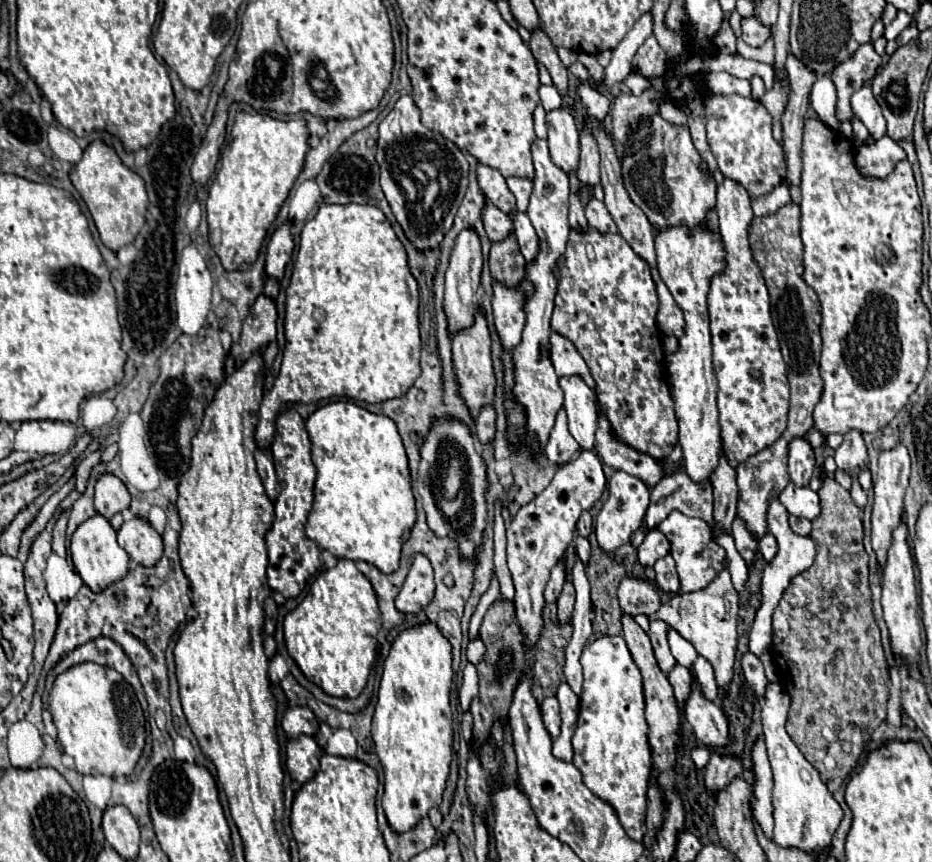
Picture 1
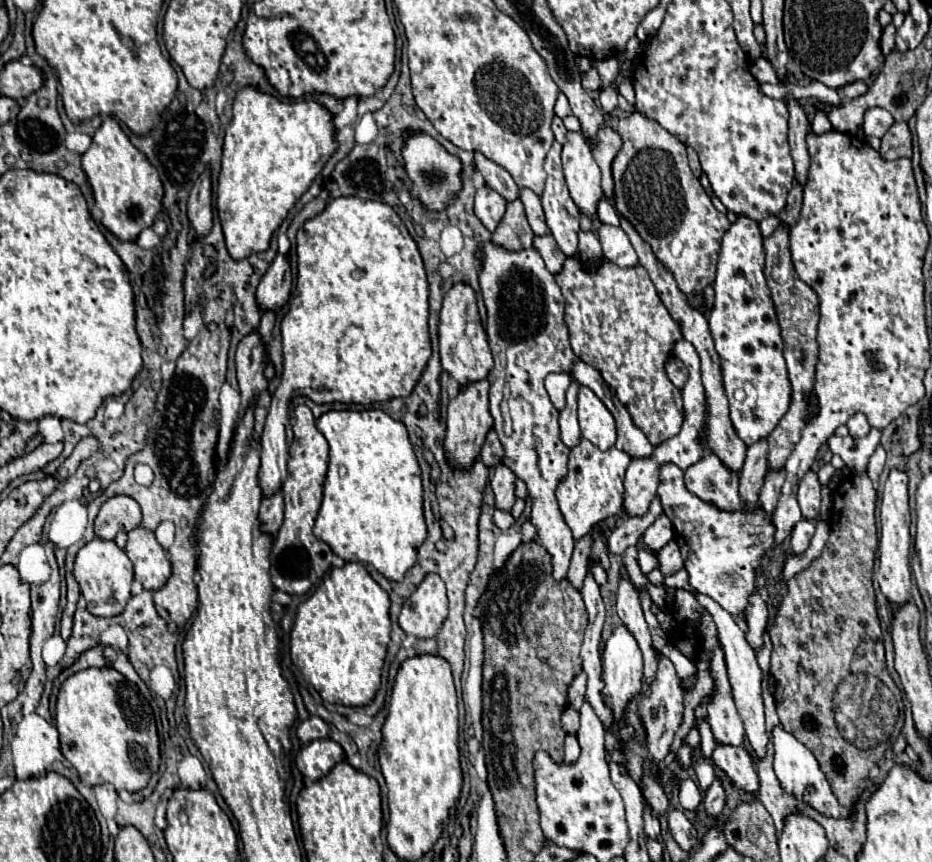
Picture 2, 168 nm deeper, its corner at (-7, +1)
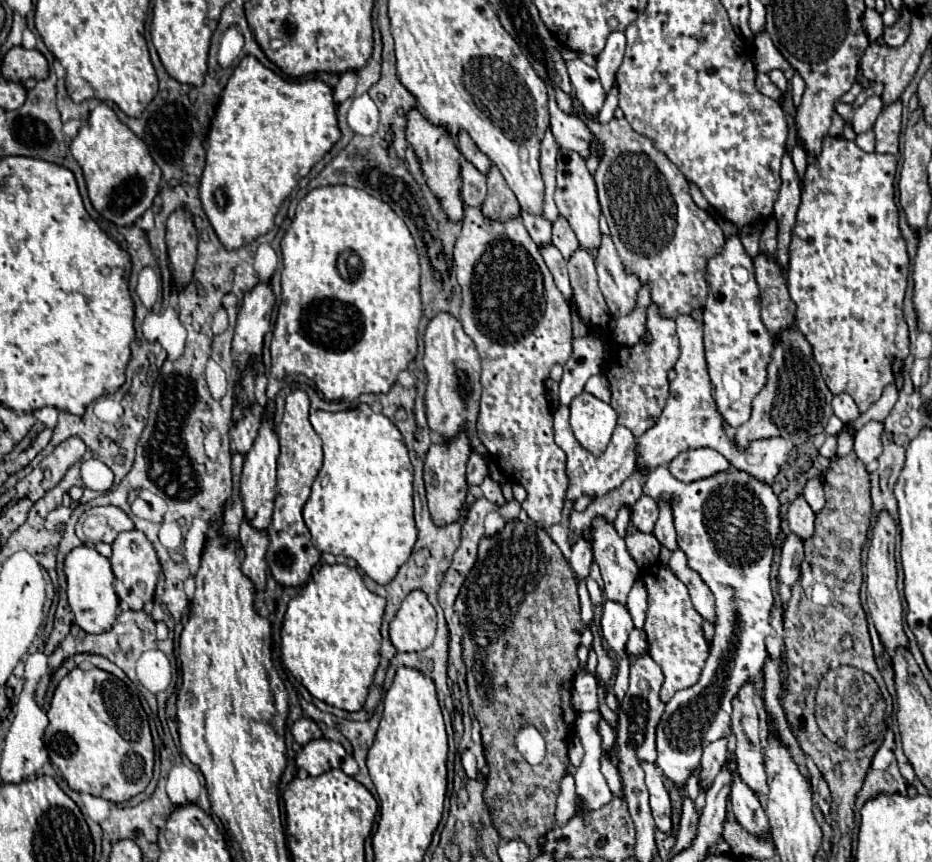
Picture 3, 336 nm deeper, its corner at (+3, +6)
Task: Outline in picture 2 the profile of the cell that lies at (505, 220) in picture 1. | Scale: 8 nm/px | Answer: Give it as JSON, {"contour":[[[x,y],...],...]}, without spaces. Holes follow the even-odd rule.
{"contour":[[[484,185],[476,191],[474,213],[488,231],[494,231],[494,227],[498,227],[504,211],[506,211],[506,201],[492,187]]]}

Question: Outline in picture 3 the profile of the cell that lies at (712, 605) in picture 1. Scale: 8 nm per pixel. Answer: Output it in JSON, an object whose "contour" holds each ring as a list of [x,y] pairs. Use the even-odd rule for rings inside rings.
{"contour":[[[722,736],[718,738],[716,742],[710,742],[704,752],[702,752],[702,772],[700,772],[700,778],[704,778],[704,784],[706,788],[710,788],[712,784],[712,778],[716,778],[716,774],[722,770],[724,762],[728,760],[728,738]]]}

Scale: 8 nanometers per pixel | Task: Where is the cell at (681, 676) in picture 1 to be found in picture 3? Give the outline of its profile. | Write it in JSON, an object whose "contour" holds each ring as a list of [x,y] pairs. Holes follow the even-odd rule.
{"contour":[[[644,764],[644,772],[646,772],[646,786],[650,790],[650,808],[652,808],[652,816],[654,822],[658,826],[658,830],[670,834],[672,832],[672,808],[670,808],[670,798],[668,798],[668,790],[664,788],[662,776],[658,772],[658,768],[654,764]]]}

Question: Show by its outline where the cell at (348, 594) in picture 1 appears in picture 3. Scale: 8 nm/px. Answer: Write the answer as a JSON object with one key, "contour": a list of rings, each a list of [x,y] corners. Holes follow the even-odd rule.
{"contour":[[[322,564],[312,580],[290,600],[284,626],[282,626],[282,662],[300,680],[306,690],[340,710],[356,712],[364,706],[368,688],[374,680],[374,672],[380,662],[380,624],[384,616],[386,600],[374,592],[370,592],[356,572],[346,564]]]}

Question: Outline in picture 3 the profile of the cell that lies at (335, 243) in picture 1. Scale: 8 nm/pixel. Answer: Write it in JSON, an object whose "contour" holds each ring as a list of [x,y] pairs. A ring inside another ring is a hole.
{"contour":[[[324,186],[324,188],[316,188],[312,192],[308,192],[296,208],[296,216],[290,224],[290,228],[286,230],[284,238],[282,238],[282,260],[284,260],[284,268],[282,268],[282,302],[278,308],[278,318],[276,318],[276,326],[274,326],[274,334],[272,334],[272,370],[268,374],[270,378],[270,386],[266,390],[268,394],[268,404],[266,404],[266,418],[258,430],[258,436],[250,448],[250,452],[246,454],[246,462],[244,462],[244,470],[242,470],[242,478],[240,478],[240,494],[244,498],[244,512],[250,518],[250,522],[258,528],[264,530],[270,524],[272,518],[272,508],[274,508],[274,496],[276,496],[277,484],[277,459],[280,450],[278,450],[278,434],[274,430],[274,398],[278,394],[278,380],[284,380],[290,374],[304,374],[306,378],[310,378],[318,392],[326,398],[326,400],[346,400],[352,402],[362,394],[388,394],[390,388],[394,386],[398,372],[406,370],[408,364],[414,360],[416,350],[418,350],[418,322],[422,316],[422,304],[420,304],[420,264],[418,264],[418,252],[414,246],[414,238],[410,234],[410,230],[406,228],[404,220],[382,200],[366,194],[364,190],[358,188],[350,188],[350,186]]]}

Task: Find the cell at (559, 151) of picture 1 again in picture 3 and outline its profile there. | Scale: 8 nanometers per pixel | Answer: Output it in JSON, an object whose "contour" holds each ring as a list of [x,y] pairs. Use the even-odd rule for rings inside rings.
{"contour":[[[558,150],[558,168],[556,168],[556,206],[560,210],[560,214],[570,222],[574,234],[580,240],[582,248],[596,248],[600,244],[600,230],[598,230],[598,216],[600,216],[600,204],[598,204],[598,196],[596,196],[596,184],[592,174],[586,168],[584,158],[574,152],[574,150]]]}

